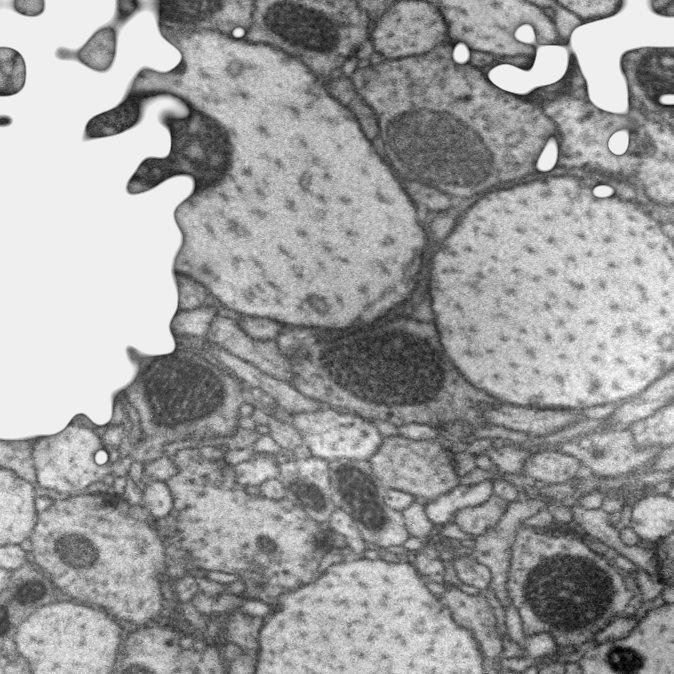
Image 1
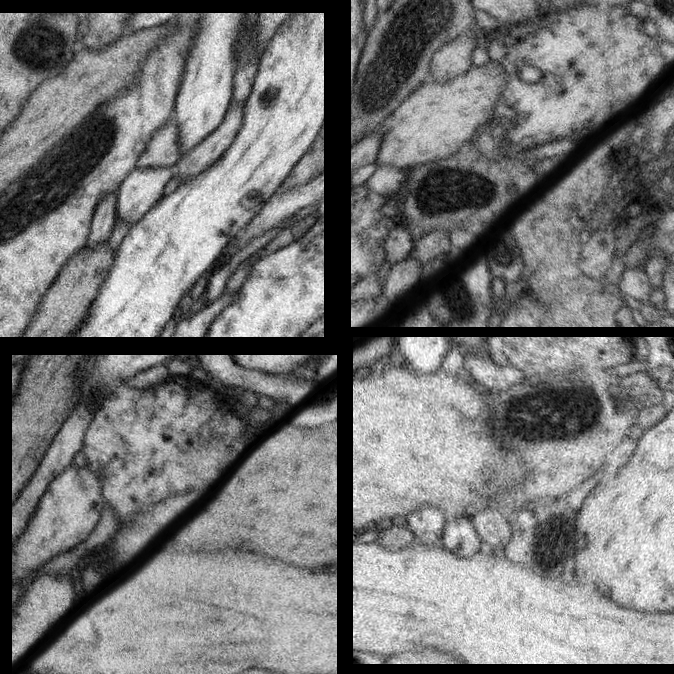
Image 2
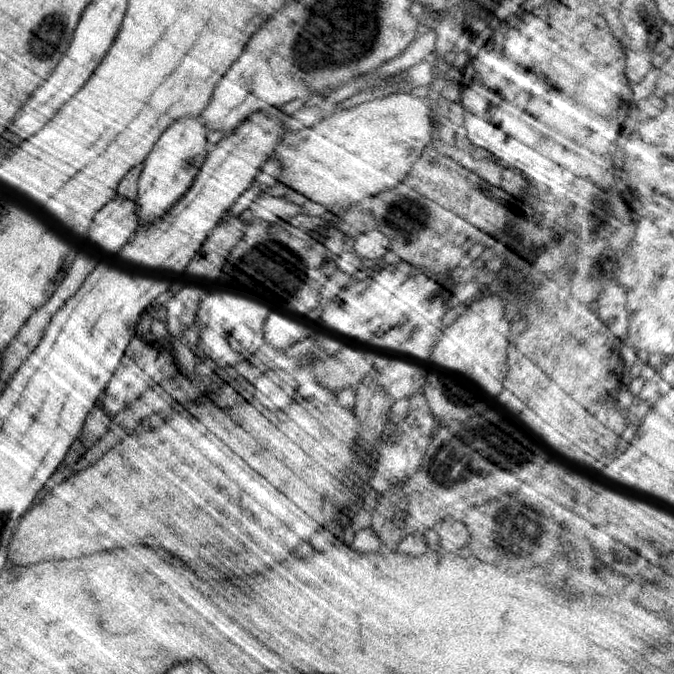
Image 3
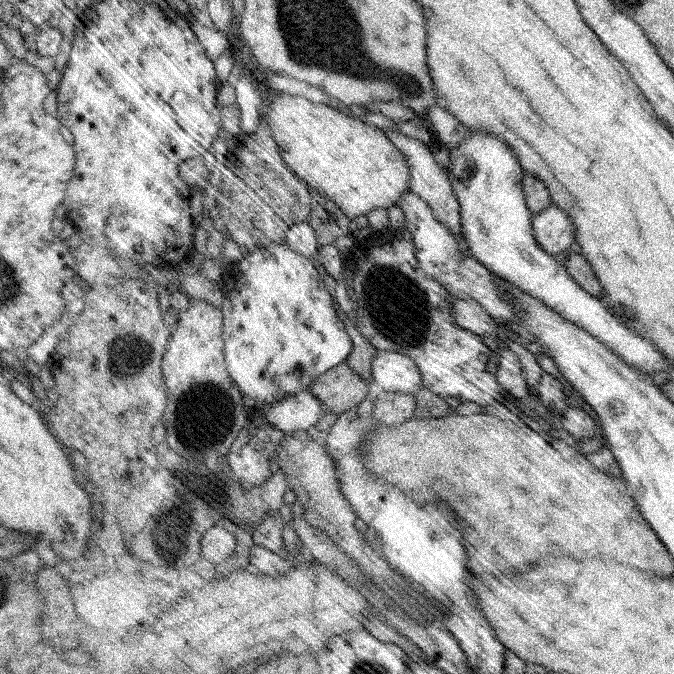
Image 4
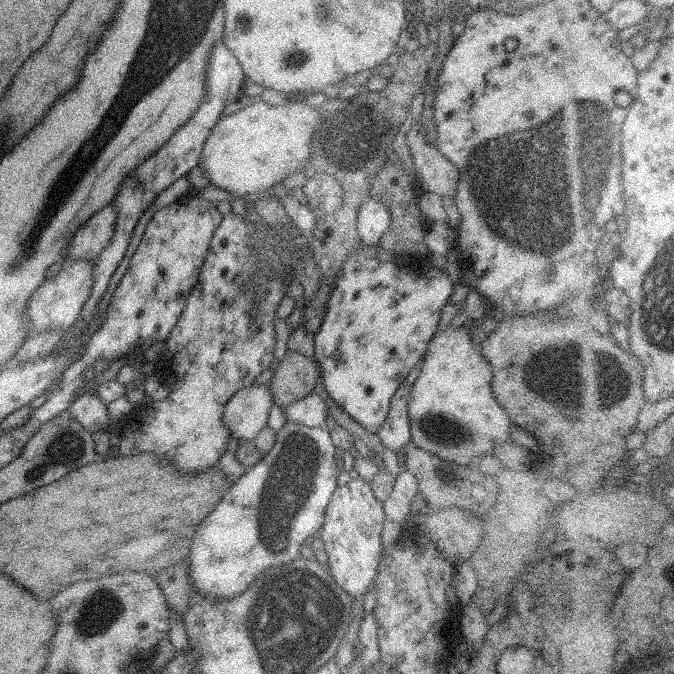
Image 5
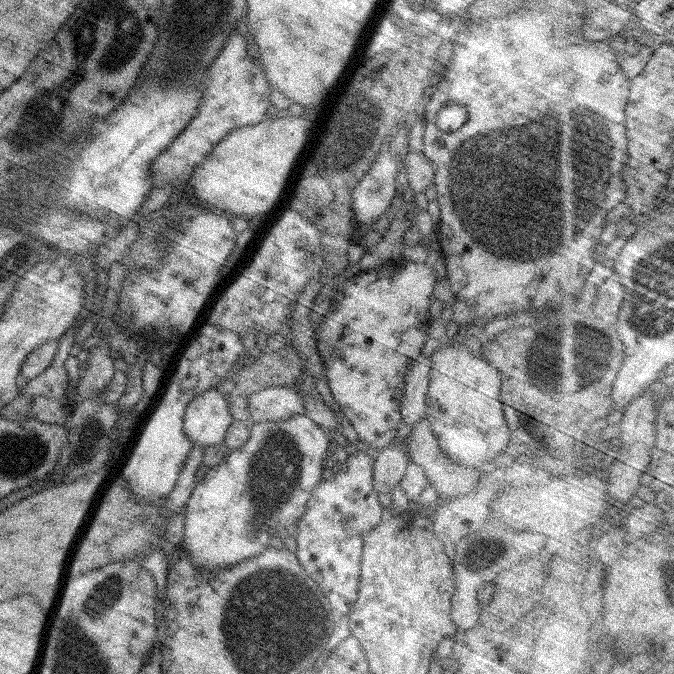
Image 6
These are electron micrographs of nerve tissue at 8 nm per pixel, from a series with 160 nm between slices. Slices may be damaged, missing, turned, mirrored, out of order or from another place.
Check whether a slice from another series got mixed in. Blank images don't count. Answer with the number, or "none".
1

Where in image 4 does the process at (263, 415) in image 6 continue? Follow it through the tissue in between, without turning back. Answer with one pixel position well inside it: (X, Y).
(298, 413)

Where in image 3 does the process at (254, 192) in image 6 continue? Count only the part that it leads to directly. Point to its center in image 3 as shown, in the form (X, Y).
(360, 150)

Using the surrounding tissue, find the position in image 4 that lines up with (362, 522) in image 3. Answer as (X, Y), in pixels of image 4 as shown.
(299, 525)

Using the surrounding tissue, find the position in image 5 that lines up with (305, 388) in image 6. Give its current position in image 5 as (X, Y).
(312, 396)

